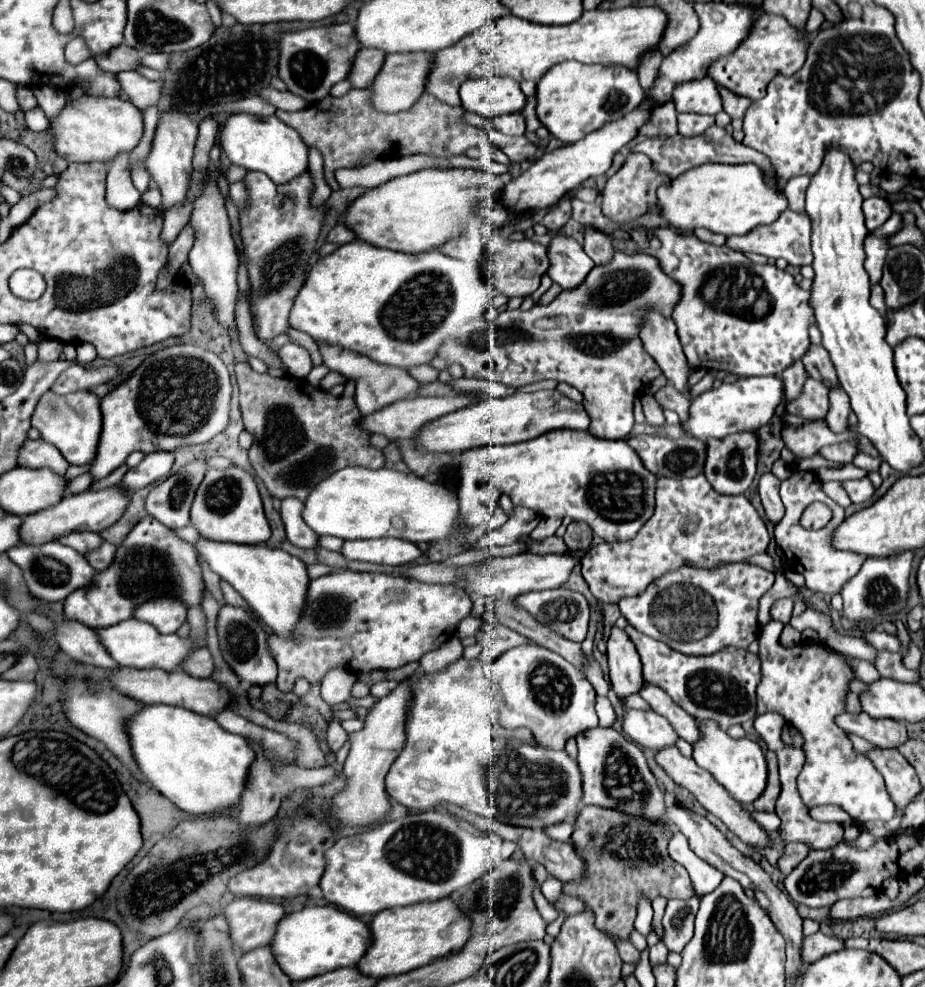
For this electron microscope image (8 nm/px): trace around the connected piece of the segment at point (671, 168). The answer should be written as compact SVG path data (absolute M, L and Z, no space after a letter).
M716 124L698 136L676 134L672 138L648 138L648 140L636 144L634 152L644 152L646 156L650 156L656 170L664 172L666 176L672 176L672 178L684 174L690 168L706 164L706 162L720 162L720 164L752 162L752 164L760 164L764 168L764 172L774 172L774 168L768 164L768 160L764 160L764 156L760 156L760 152L752 152L752 148L744 148L744 144L738 144L724 128L720 128Z

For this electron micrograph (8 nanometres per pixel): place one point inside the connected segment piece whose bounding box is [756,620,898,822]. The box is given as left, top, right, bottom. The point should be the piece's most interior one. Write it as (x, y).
(806, 684)

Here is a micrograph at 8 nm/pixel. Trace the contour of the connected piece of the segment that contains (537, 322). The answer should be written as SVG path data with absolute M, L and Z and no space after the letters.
M616 252L610 264L594 268L580 288L562 292L552 304L534 306L528 312L504 310L498 314L494 324L488 324L488 328L482 332L462 340L446 338L438 348L438 358L446 360L448 364L460 364L466 378L486 378L512 388L540 380L566 382L584 396L582 404L590 416L588 432L592 436L606 440L626 440L634 428L632 402L636 392L662 374L660 366L652 360L652 356L648 356L648 352L644 352L640 344L640 320L648 308L658 308L658 312L664 316L672 316L672 308L678 298L680 286L660 272L660 266L656 260L652 260L652 256L644 252L638 252L638 256L624 256L622 252Z

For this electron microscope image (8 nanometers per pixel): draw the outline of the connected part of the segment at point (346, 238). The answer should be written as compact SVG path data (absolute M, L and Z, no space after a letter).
M336 224L332 230L330 230L330 234L328 234L328 240L332 240L332 242L336 242L336 244L346 244L346 242L352 242L356 238L356 234L348 228L348 226L344 226L344 224Z

